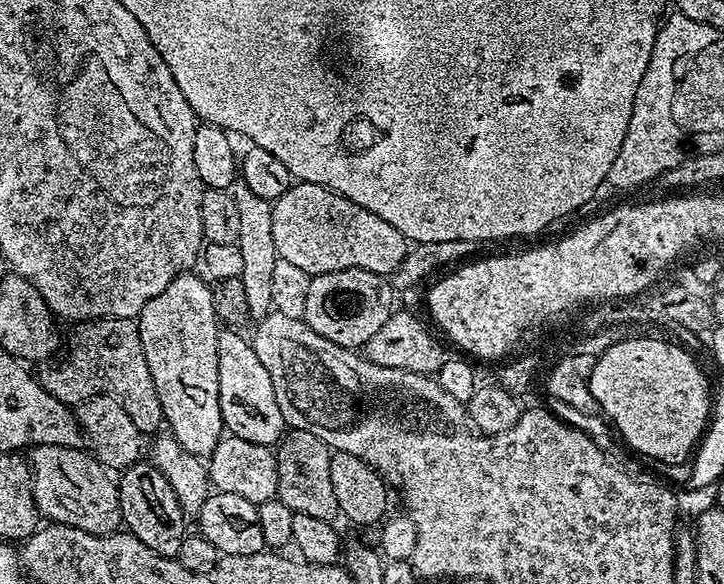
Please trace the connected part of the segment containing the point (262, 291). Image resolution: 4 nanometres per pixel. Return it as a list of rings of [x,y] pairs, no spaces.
[[[237,178],[230,189],[234,202],[238,206],[240,232],[238,233],[238,250],[242,250],[242,274],[240,281],[246,289],[246,298],[250,305],[252,320],[259,322],[263,316],[273,311],[272,287],[270,281],[274,274],[274,262],[278,259],[274,246],[274,218],[272,217],[273,201],[258,198],[246,182]]]

